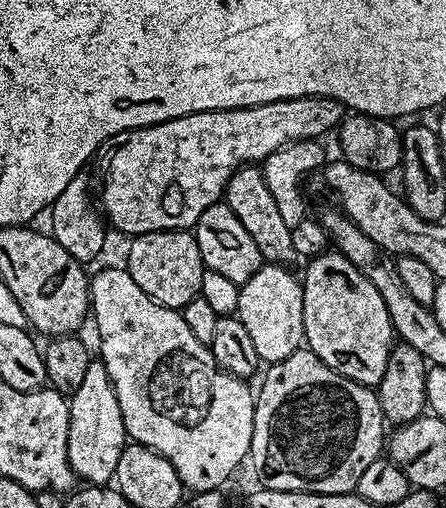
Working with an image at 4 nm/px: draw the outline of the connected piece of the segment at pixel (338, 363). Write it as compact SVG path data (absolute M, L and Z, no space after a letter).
M323 252L311 257L305 263L306 275L300 278L304 342L337 374L374 388L384 376L384 368L388 368L388 356L396 342L394 326L372 280L346 258L331 254Z

